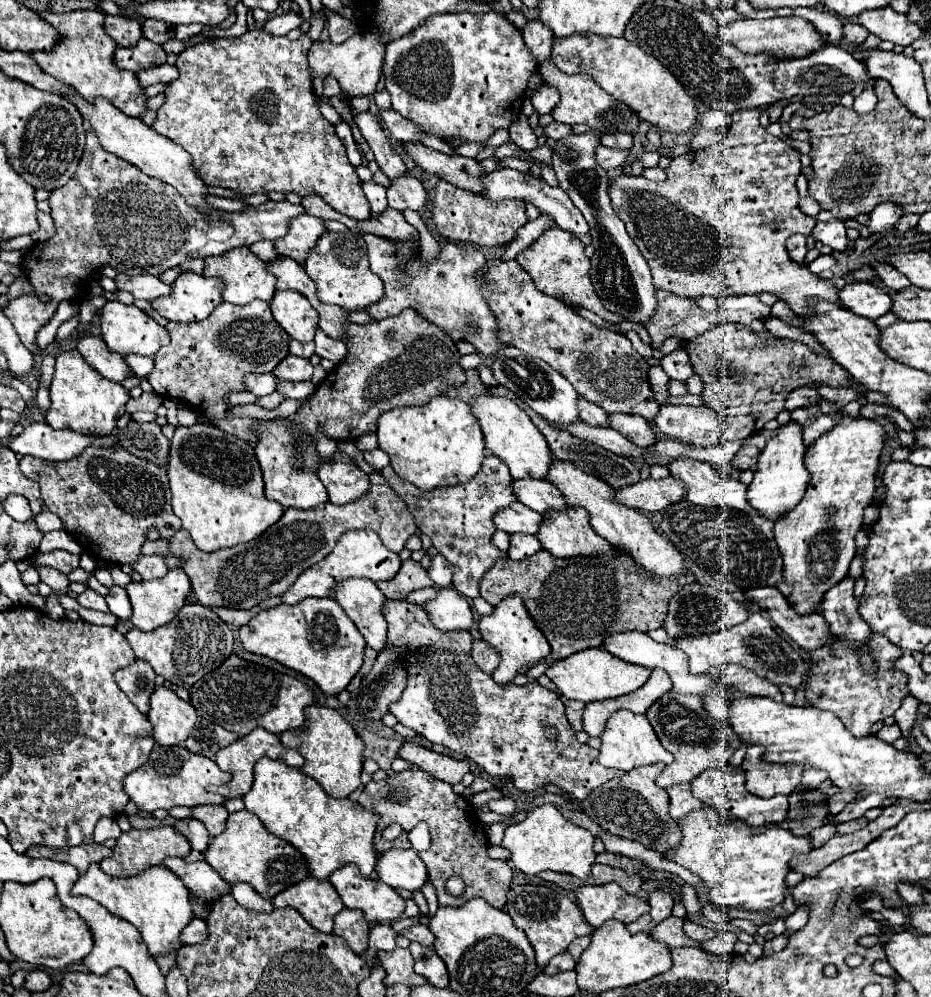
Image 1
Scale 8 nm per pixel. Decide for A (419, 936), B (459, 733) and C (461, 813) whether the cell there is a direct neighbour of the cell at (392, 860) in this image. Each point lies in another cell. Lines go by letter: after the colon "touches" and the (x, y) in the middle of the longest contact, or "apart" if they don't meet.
A: apart
B: apart
C: touches (424, 864)

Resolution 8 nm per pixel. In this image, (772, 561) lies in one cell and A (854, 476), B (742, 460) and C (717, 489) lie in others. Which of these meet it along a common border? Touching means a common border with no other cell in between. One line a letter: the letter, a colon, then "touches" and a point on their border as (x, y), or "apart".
A: touches (780, 554)
B: apart
C: touches (721, 506)

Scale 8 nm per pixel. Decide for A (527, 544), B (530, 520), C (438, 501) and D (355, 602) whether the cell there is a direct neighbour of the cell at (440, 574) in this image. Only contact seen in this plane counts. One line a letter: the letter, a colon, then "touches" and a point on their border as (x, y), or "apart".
A: apart
B: apart
C: touches (451, 566)
D: apart

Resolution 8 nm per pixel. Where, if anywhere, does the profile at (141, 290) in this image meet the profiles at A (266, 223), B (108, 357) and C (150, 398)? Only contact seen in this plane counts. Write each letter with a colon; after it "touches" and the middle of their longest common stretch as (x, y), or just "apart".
A: touches (138, 274)
B: apart
C: apart

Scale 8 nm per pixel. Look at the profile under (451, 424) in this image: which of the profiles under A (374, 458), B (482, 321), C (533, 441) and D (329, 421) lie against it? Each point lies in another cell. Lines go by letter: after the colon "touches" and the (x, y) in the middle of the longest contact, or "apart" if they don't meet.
A: touches (385, 453)
B: apart
C: touches (478, 425)
D: touches (406, 406)

